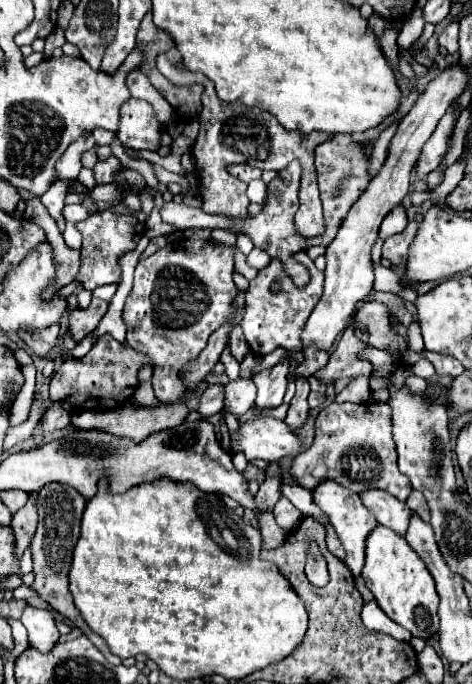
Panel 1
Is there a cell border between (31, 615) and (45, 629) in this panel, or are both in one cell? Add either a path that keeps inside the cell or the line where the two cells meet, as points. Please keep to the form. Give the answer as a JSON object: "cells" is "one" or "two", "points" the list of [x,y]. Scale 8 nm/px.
{"cells":"one","points":[[38,621]]}

